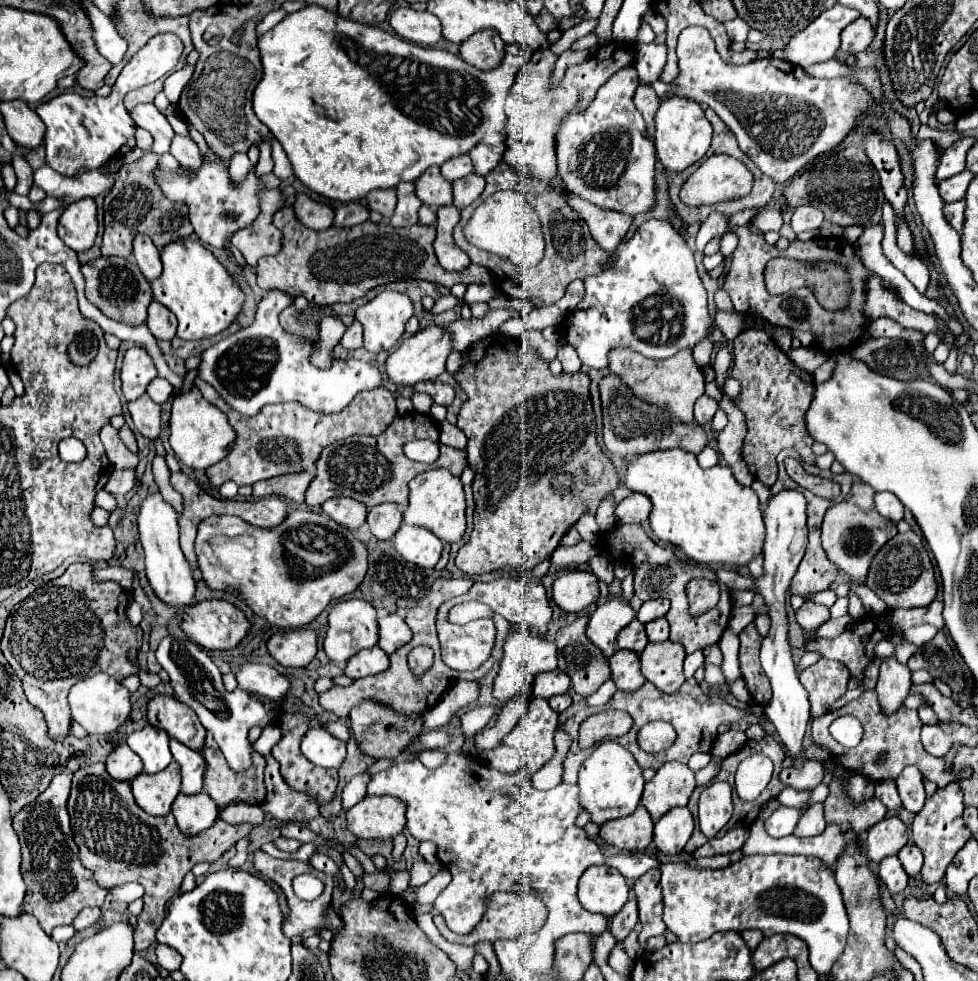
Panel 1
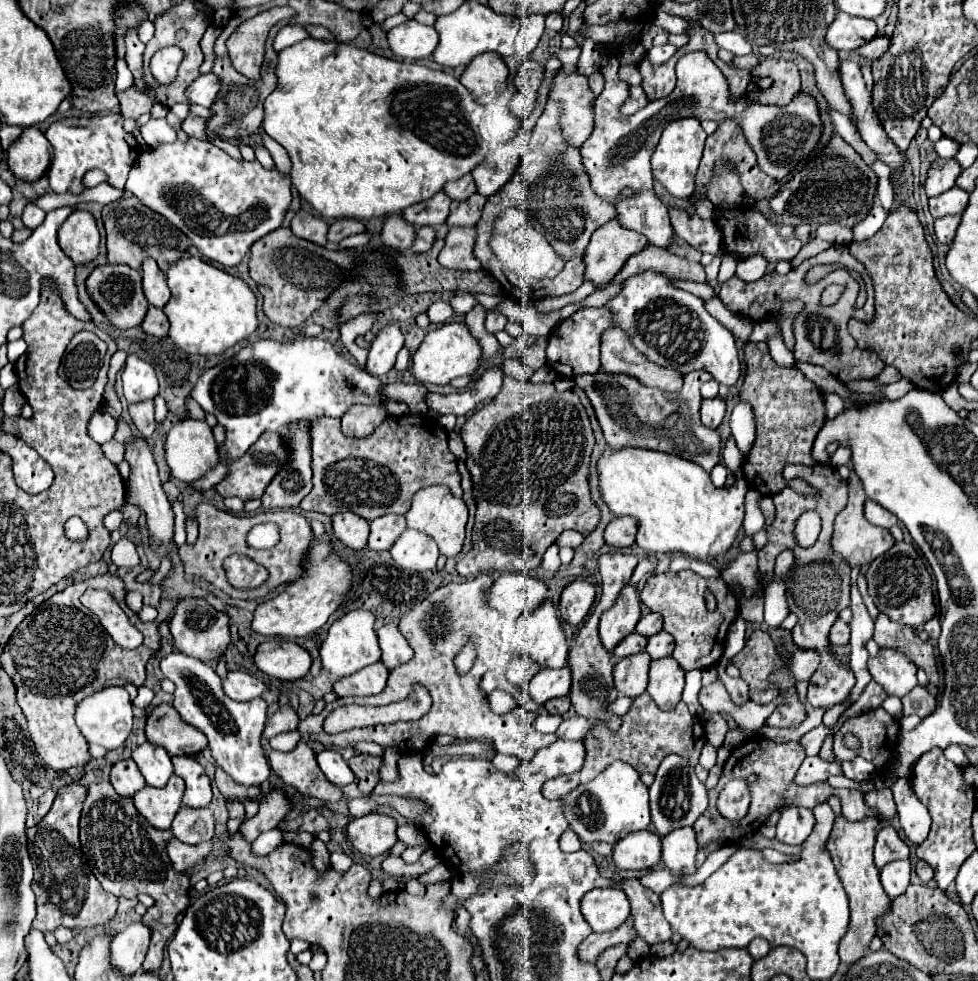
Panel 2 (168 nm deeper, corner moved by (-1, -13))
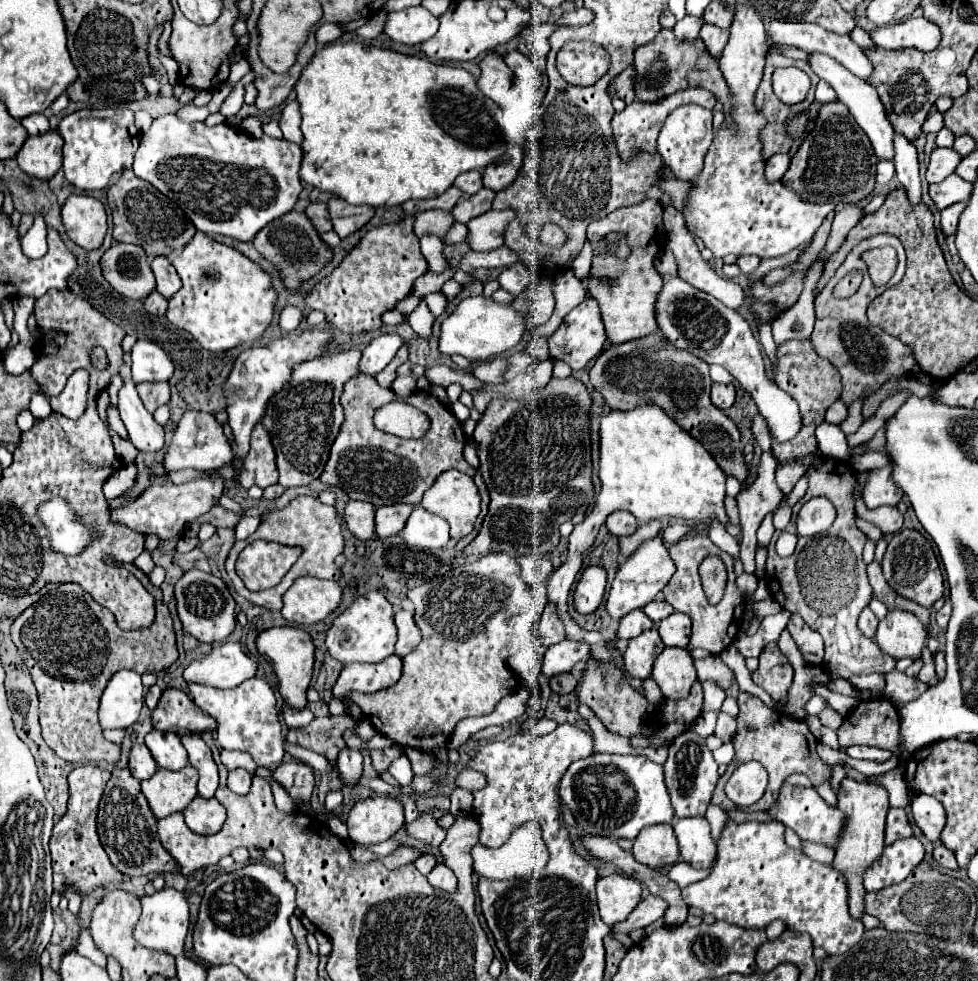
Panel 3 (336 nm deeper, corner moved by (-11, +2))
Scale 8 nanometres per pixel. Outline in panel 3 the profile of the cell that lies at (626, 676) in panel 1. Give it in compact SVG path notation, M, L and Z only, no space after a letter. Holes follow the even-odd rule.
M656 629L644 631L636 639L630 639L628 649L624 651L624 665L626 671L636 679L646 679L652 673L652 663L658 653L662 653L664 643Z

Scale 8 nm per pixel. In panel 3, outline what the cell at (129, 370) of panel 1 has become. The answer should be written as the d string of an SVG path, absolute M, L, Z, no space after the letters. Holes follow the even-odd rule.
M138 339L132 347L132 379L136 383L168 381L174 373L172 361L164 349L148 339Z

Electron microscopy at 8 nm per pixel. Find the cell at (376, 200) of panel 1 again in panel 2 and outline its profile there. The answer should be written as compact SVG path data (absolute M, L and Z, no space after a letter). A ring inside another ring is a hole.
M400 214L386 216L384 228L382 228L382 242L386 246L396 250L408 250L410 244L414 242L414 236L416 236L416 226L402 220Z

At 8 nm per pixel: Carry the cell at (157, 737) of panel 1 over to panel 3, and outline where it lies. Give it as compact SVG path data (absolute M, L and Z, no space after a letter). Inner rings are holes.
M154 729L146 735L146 747L150 749L158 767L178 771L188 765L188 755L184 745L180 743L178 733L164 733Z

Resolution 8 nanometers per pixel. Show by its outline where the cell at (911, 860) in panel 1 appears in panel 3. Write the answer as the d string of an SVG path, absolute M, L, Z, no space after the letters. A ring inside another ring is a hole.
M940 841L934 843L934 861L946 869L958 869L958 863L954 859L954 853L950 849L946 849Z

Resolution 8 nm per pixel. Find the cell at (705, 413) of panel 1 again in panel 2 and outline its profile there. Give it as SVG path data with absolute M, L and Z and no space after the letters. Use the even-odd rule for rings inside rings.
M712 398L712 400L702 400L702 424L708 428L718 428L726 412L726 402L722 398Z

